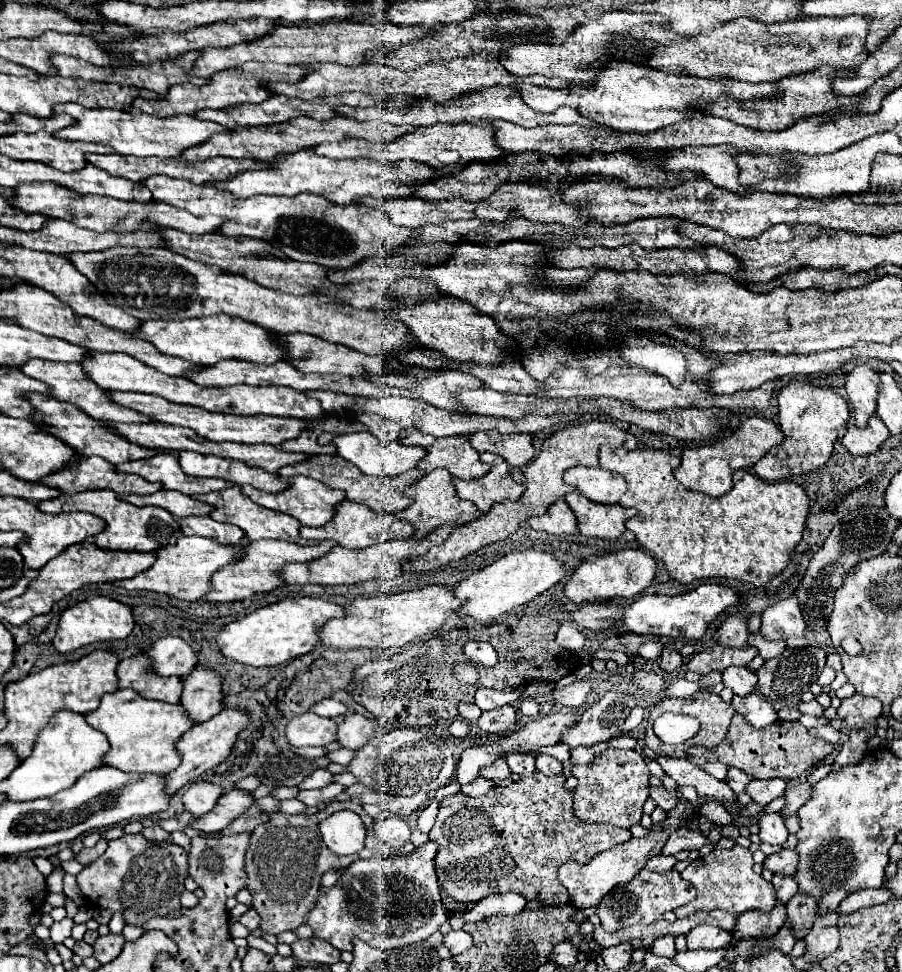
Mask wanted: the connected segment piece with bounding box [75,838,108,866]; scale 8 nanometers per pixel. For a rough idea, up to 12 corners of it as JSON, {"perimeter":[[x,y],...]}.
{"perimeter":[[101,838],[93,848],[83,848],[75,860],[91,864],[105,852],[108,842]]}

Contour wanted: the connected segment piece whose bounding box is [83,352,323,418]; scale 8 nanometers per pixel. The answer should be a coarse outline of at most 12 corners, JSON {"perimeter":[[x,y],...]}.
{"perimeter":[[91,352],[105,390],[243,416],[321,414],[319,400],[275,386],[205,388],[125,354]]}

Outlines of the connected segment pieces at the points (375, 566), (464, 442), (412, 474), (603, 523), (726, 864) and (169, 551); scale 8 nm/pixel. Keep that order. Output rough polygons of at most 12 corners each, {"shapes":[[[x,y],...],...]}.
{"shapes":[[[455,526],[423,540],[363,550],[333,546],[279,570],[283,584],[357,584],[403,574],[409,556],[443,544]],[[465,436],[437,438],[417,468],[475,480],[491,470]],[[311,456],[277,474],[315,478],[375,512],[405,510],[425,472],[367,476],[341,456]],[[579,492],[565,496],[579,532],[617,540],[639,512],[619,504],[595,504]],[[715,848],[681,868],[701,910],[769,912],[773,884],[755,872],[749,848]],[[181,536],[151,568],[113,584],[201,600],[241,546]]]}

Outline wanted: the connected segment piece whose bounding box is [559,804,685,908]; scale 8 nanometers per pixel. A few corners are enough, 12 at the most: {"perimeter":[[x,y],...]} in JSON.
{"perimeter":[[683,804],[631,838],[559,876],[575,908],[627,884],[681,826]]}

